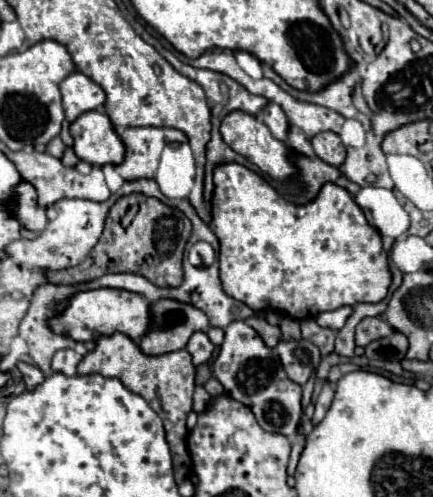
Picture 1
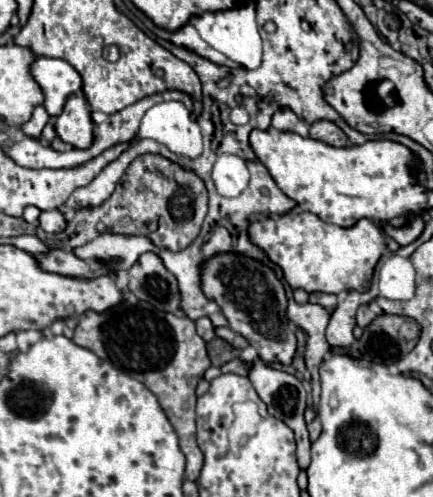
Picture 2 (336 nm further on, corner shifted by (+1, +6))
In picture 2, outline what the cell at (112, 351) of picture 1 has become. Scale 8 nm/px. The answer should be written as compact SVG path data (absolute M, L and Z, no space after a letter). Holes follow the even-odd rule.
M122 301L106 313L86 311L80 315L72 341L144 383L158 397L160 407L178 433L180 449L186 455L186 479L196 481L204 465L204 455L196 443L196 385L210 367L210 359L204 339L196 333L194 321L186 315L158 311L146 301L134 305Z

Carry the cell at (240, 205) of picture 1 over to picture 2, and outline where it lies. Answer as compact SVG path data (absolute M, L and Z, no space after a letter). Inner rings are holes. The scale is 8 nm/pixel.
M302 213L302 215L284 215L284 217L268 217L268 219L256 219L252 221L248 229L252 243L256 243L260 249L264 249L276 265L282 267L284 277L292 289L304 289L308 293L322 291L322 293L340 293L340 291L366 291L372 281L374 267L386 249L386 237L384 231L374 225L370 219L360 219L354 227L338 227L324 223L314 213Z

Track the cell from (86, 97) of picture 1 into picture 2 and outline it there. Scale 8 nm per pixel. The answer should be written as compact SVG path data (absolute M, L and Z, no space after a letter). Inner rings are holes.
M36 57L30 65L30 73L44 93L44 107L52 119L62 113L68 95L82 91L78 71L64 59Z

